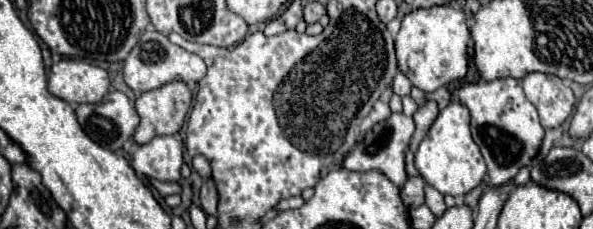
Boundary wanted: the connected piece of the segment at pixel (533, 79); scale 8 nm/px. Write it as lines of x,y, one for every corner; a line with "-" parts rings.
531,72
521,80
525,96
537,108
543,128
557,128
573,112
575,96
569,84
557,76

